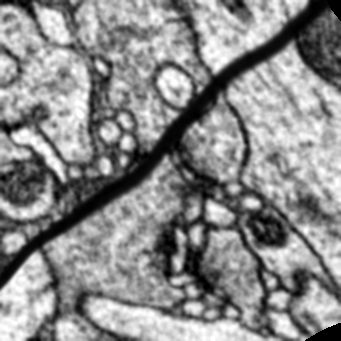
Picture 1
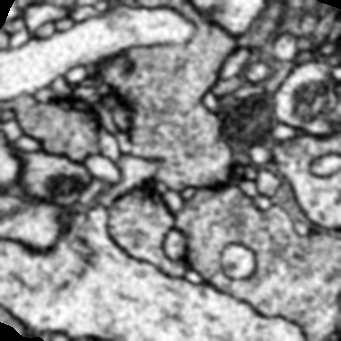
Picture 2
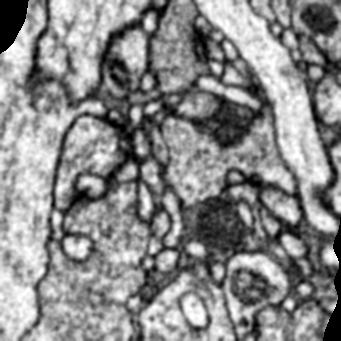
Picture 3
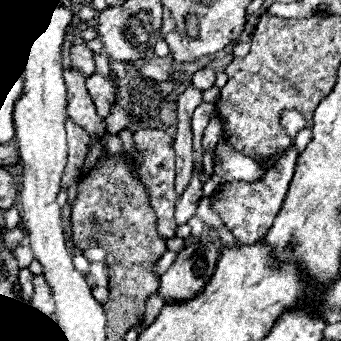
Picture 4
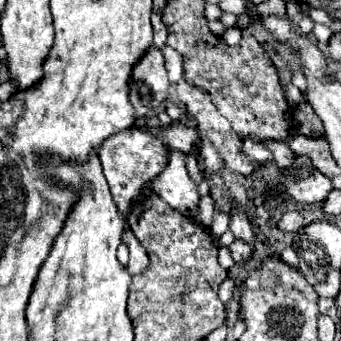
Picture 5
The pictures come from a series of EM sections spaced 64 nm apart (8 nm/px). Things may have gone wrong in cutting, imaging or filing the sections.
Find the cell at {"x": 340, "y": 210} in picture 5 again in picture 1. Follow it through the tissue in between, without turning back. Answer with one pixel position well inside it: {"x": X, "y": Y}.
{"x": 11, "y": 242}

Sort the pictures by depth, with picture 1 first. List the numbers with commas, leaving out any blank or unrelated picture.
1, 2, 3, 4, 5

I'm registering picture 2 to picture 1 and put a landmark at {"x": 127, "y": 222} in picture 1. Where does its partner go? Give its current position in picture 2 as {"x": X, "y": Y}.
{"x": 165, "y": 111}

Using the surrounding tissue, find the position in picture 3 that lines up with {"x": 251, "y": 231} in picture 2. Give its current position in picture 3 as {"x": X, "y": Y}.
{"x": 113, "y": 254}

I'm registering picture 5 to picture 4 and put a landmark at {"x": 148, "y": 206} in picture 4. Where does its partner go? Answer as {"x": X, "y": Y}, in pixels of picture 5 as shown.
{"x": 222, "y": 107}

